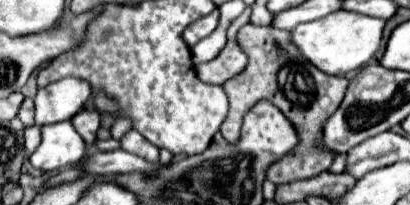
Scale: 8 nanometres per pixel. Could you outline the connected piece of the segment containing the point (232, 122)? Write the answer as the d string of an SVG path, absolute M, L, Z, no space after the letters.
M245 24L237 34L239 46L249 56L247 68L223 84L227 88L229 98L229 114L221 126L221 134L227 142L235 144L239 140L241 122L253 104L259 100L269 100L277 104L277 108L297 126L297 132L301 136L301 144L297 144L287 156L283 156L277 164L273 164L267 172L267 180L277 180L275 184L285 184L287 180L303 180L311 178L313 174L321 174L329 168L333 160L333 152L325 152L321 148L321 128L327 122L327 118L339 108L345 90L349 86L349 80L343 76L329 76L309 64L305 56L301 56L299 48L289 40L289 32L273 28L273 26L255 26Z

